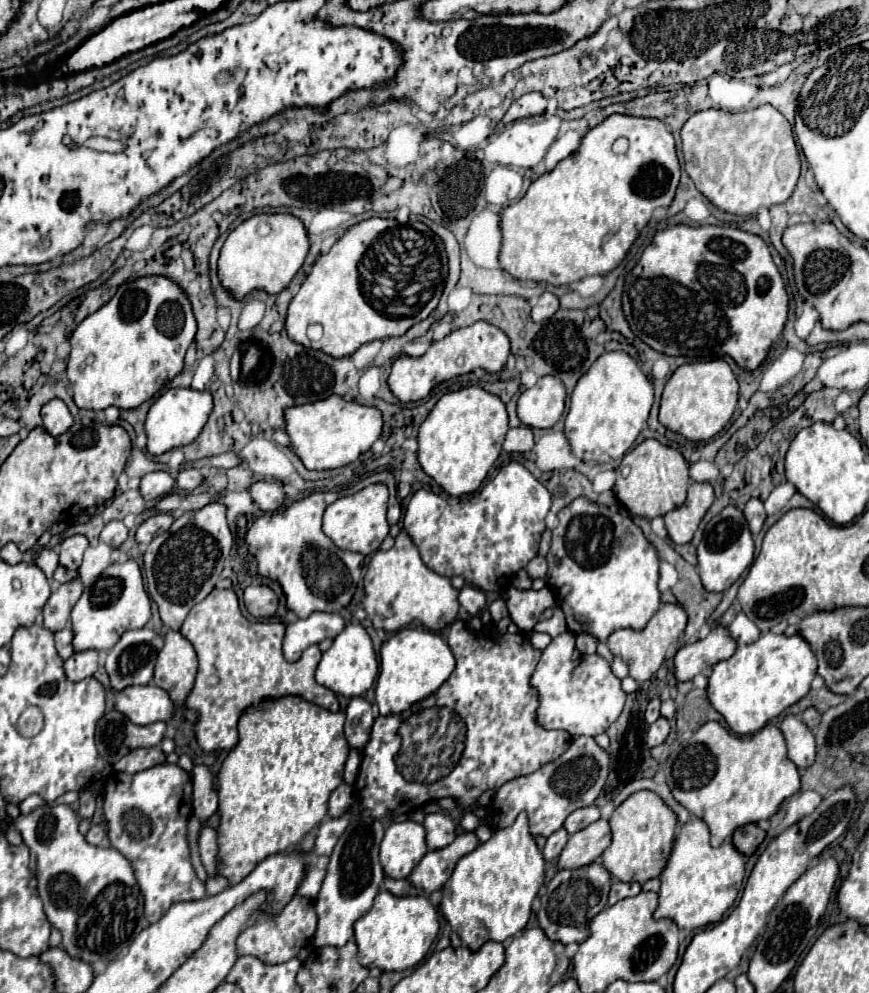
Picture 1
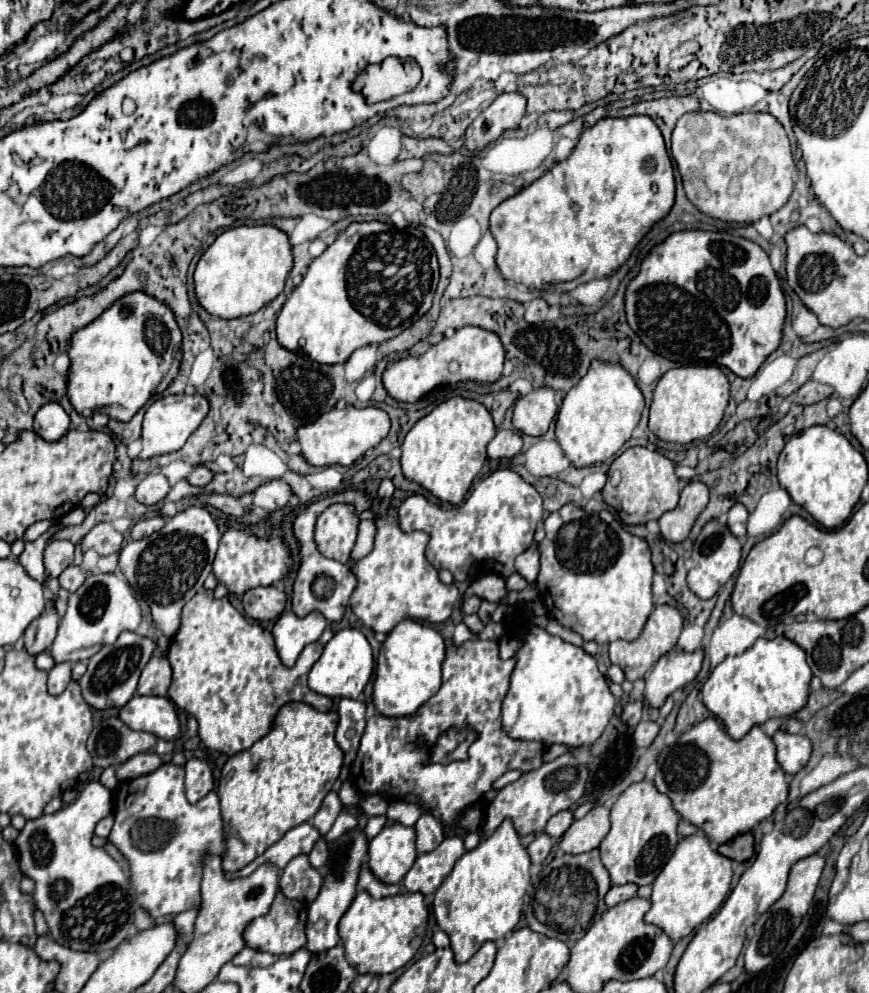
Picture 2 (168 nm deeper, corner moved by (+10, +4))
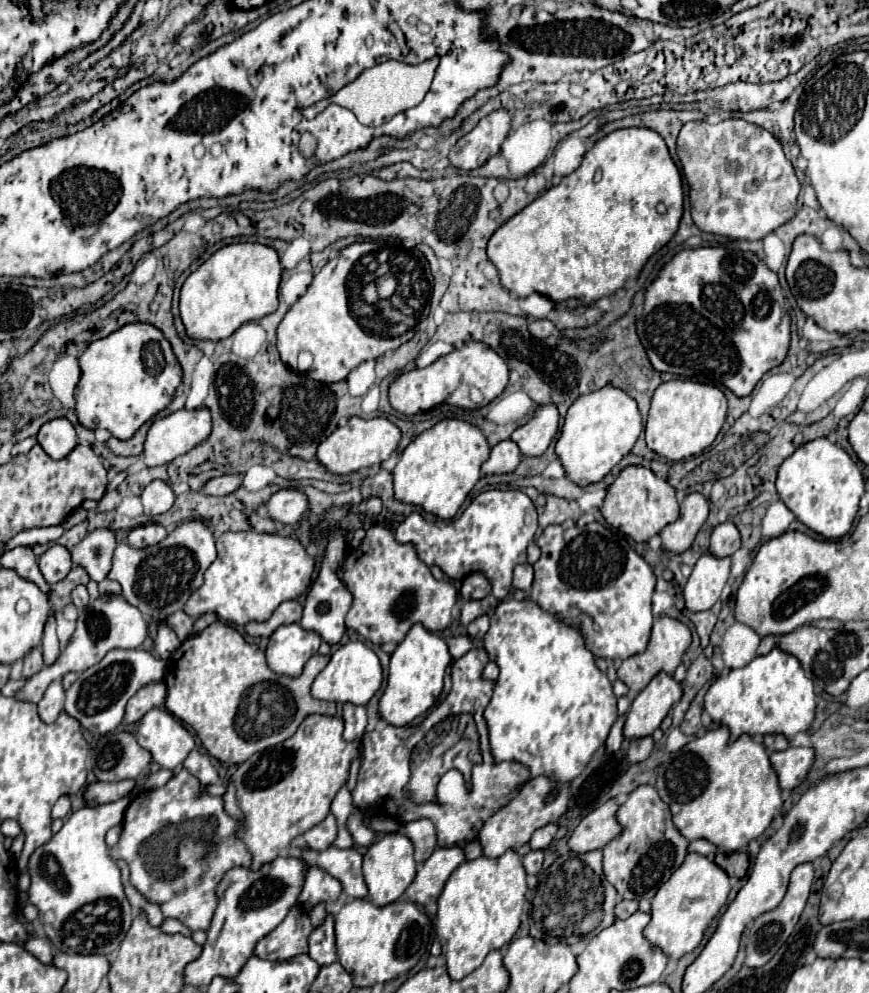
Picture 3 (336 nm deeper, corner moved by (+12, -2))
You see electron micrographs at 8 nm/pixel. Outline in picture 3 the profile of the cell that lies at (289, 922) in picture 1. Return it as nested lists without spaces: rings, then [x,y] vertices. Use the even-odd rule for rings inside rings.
[[[295,906],[287,918],[255,946],[255,956],[281,962],[299,954],[307,954],[307,938],[311,930],[313,926],[309,914],[301,906]]]

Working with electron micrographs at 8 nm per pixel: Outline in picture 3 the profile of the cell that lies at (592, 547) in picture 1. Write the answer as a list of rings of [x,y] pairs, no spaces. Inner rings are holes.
[[[595,522],[585,528],[563,528],[559,524],[547,526],[537,540],[541,558],[533,564],[535,580],[531,588],[531,600],[535,600],[543,610],[559,614],[559,618],[567,624],[579,624],[587,648],[595,656],[605,660],[625,660],[629,656],[641,654],[647,648],[653,626],[651,596],[655,592],[655,574],[651,566],[635,550],[631,550],[623,538],[613,536],[613,542],[609,544],[603,538],[607,534],[609,532]]]

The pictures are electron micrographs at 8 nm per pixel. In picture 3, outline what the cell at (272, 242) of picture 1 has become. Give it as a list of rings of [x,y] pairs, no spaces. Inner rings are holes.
[[[237,242],[217,250],[185,280],[181,288],[179,314],[187,336],[219,342],[229,338],[241,324],[273,314],[277,310],[281,272],[279,256],[269,246]]]

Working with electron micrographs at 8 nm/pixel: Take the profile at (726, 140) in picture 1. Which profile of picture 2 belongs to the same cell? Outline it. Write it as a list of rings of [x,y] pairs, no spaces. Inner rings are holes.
[[[689,112],[677,120],[671,136],[671,154],[683,178],[687,198],[707,216],[753,224],[761,216],[777,212],[793,192],[795,162],[789,138],[781,122],[767,112],[743,112],[735,116],[719,116],[715,112]]]

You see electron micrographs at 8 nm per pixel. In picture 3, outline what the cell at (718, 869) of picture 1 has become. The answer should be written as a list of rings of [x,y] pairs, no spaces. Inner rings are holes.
[[[687,854],[681,868],[657,890],[651,902],[651,922],[643,932],[645,938],[653,946],[661,948],[667,954],[667,958],[679,960],[681,956],[693,952],[701,944],[709,924],[727,902],[729,890],[729,876],[715,862],[701,854]]]

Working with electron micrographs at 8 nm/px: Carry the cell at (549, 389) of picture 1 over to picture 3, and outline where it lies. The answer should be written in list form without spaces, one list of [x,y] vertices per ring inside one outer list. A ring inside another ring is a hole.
[[[549,404],[541,406],[525,426],[519,426],[513,432],[511,440],[519,446],[523,456],[541,456],[553,442],[557,430],[559,430],[559,412],[553,404]]]

